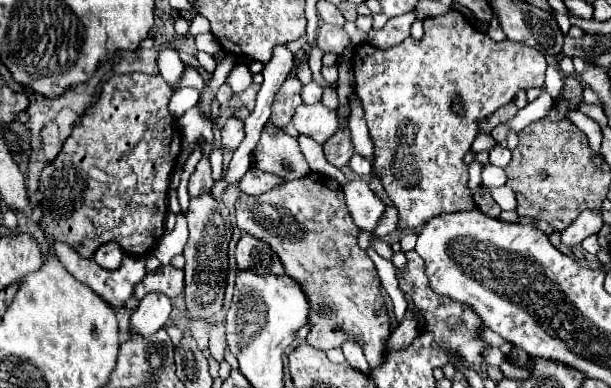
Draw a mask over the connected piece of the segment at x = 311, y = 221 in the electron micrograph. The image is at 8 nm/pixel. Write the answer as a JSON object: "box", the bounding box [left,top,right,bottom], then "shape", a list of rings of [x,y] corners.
{"box":[235,172,391,368],"shape":[[[311,172],[299,180],[283,182],[279,184],[279,188],[273,188],[267,194],[259,196],[241,194],[235,204],[235,210],[237,210],[239,230],[267,242],[281,258],[287,276],[299,282],[303,292],[307,292],[307,300],[311,300],[311,312],[309,312],[311,332],[307,336],[307,344],[327,352],[331,348],[339,348],[347,340],[355,340],[361,344],[371,368],[381,364],[385,358],[385,340],[391,332],[391,320],[379,292],[381,280],[377,268],[373,260],[367,256],[367,252],[357,246],[359,228],[353,224],[349,216],[349,210],[343,202],[341,186],[329,176]]]}

